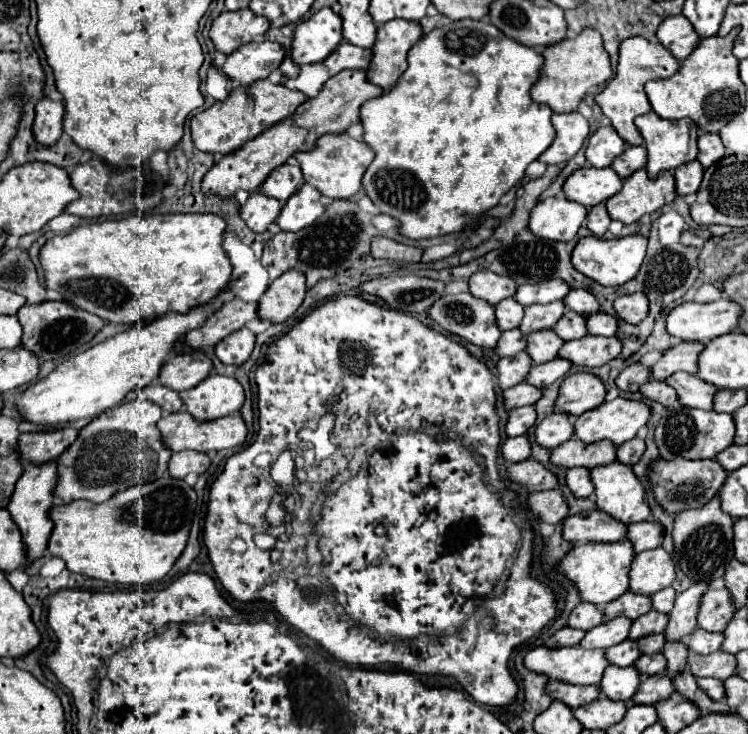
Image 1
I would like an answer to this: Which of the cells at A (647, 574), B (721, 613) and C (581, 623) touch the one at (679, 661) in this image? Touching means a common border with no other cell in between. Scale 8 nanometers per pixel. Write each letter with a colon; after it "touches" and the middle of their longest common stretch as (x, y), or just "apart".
A: apart
B: apart
C: apart

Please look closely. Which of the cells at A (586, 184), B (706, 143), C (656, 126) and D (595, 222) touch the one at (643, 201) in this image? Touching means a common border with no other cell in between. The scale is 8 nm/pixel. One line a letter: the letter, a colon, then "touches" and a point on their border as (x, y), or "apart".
A: touches (617, 192)
B: apart
C: touches (657, 176)
D: touches (607, 210)

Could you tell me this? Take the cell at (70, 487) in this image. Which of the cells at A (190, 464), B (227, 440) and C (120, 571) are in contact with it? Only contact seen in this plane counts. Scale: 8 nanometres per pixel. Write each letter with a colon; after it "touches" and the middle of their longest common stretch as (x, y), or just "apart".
A: touches (167, 462)
B: touches (161, 434)
C: touches (115, 492)

